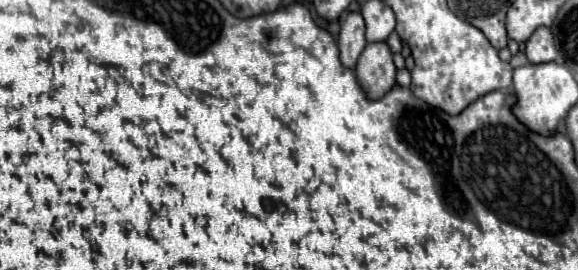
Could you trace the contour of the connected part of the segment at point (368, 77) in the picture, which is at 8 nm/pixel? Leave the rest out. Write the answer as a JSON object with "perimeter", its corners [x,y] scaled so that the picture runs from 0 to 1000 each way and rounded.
{"perimeter":[[[668,152],[637,159],[619,211],[616,285],[640,367],[657,367],[685,307],[685,241]]]}

